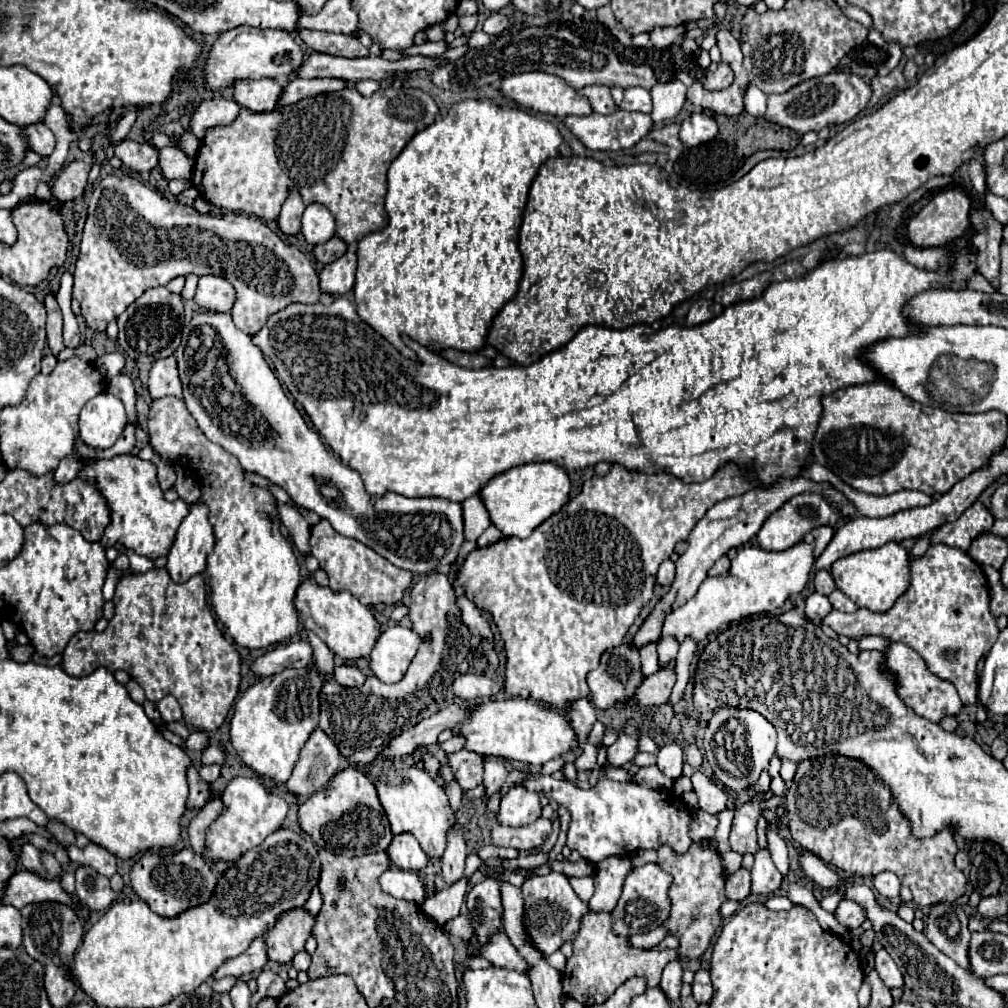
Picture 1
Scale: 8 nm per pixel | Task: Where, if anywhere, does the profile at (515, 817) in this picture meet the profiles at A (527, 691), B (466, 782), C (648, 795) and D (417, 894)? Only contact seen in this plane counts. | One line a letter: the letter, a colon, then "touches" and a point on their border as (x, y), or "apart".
A: apart
B: apart
C: touches (529, 790)
D: apart

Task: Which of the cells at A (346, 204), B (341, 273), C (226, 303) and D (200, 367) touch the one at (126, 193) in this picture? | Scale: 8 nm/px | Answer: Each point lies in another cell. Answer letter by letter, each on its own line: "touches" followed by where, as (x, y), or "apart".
A: touches (247, 215)
B: touches (318, 281)
C: touches (227, 281)
D: touches (238, 327)

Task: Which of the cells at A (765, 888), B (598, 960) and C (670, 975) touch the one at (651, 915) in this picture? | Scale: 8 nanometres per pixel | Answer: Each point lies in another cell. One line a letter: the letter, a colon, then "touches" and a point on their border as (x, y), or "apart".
A: apart
B: touches (612, 928)
C: apart

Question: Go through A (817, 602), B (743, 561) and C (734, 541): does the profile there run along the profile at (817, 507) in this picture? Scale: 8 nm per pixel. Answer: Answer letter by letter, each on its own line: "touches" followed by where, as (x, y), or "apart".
A: apart
B: touches (777, 551)
C: touches (796, 495)

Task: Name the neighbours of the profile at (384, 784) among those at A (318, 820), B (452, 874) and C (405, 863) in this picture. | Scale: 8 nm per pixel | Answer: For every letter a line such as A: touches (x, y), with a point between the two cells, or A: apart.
A: touches (379, 801)
B: touches (446, 839)
C: touches (417, 841)

